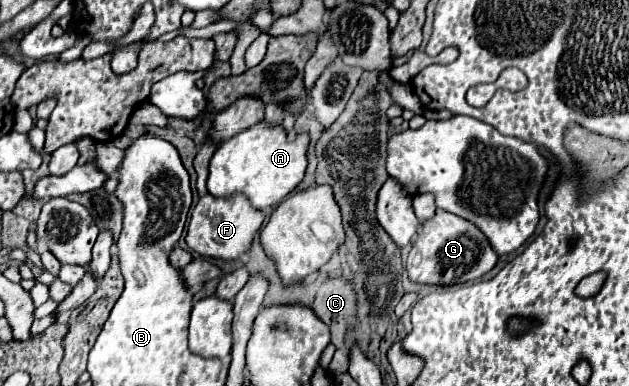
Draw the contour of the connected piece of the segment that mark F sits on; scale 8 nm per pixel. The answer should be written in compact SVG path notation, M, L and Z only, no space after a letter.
M206 194L198 200L196 208L192 210L188 232L186 232L186 244L190 250L198 252L200 256L222 258L226 262L240 260L250 250L252 240L262 226L262 220L264 220L264 214L260 210L254 210L242 194L220 198L216 202L210 194Z

